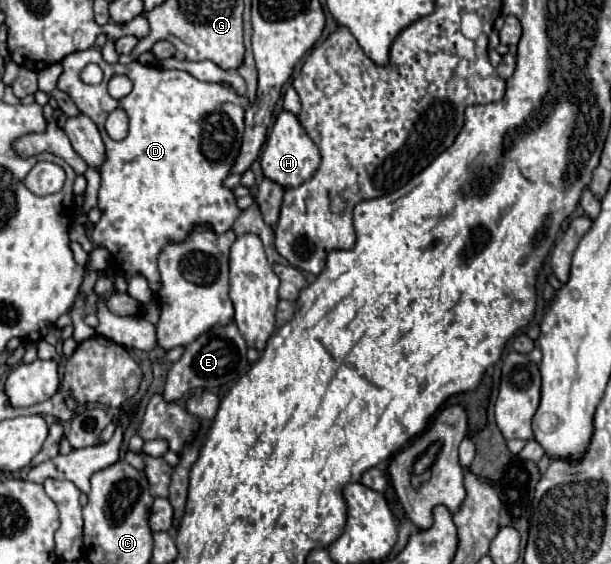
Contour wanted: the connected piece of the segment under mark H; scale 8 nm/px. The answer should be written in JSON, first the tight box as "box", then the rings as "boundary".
{"box":[260,111,320,189],"boundary":[[[282,111],[272,127],[272,133],[268,135],[260,163],[262,163],[262,171],[266,179],[282,185],[284,189],[292,189],[308,181],[314,175],[314,171],[320,167],[320,151],[302,129],[298,117],[288,111]]]}

